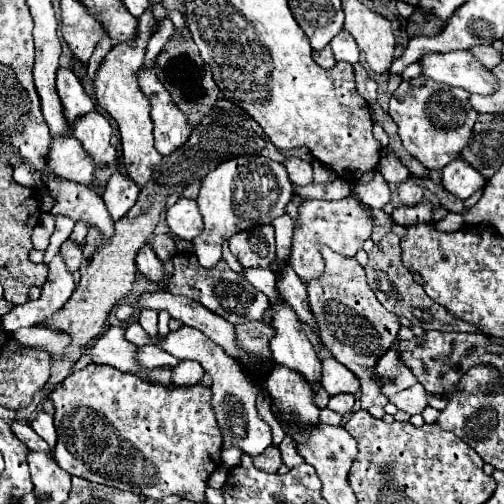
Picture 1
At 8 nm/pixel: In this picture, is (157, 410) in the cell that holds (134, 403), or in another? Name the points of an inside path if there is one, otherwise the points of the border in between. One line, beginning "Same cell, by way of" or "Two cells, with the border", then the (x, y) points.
Same cell, by way of (145, 399)

